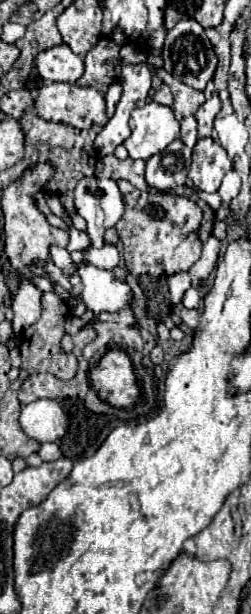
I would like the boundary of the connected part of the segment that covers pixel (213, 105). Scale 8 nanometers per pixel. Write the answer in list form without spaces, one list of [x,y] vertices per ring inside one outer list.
[[[213,92],[213,96],[197,110],[195,118],[197,118],[197,124],[199,124],[199,138],[205,138],[205,136],[211,136],[211,130],[213,130],[213,120],[217,116],[217,112],[221,110],[221,100],[217,96],[217,92]]]

